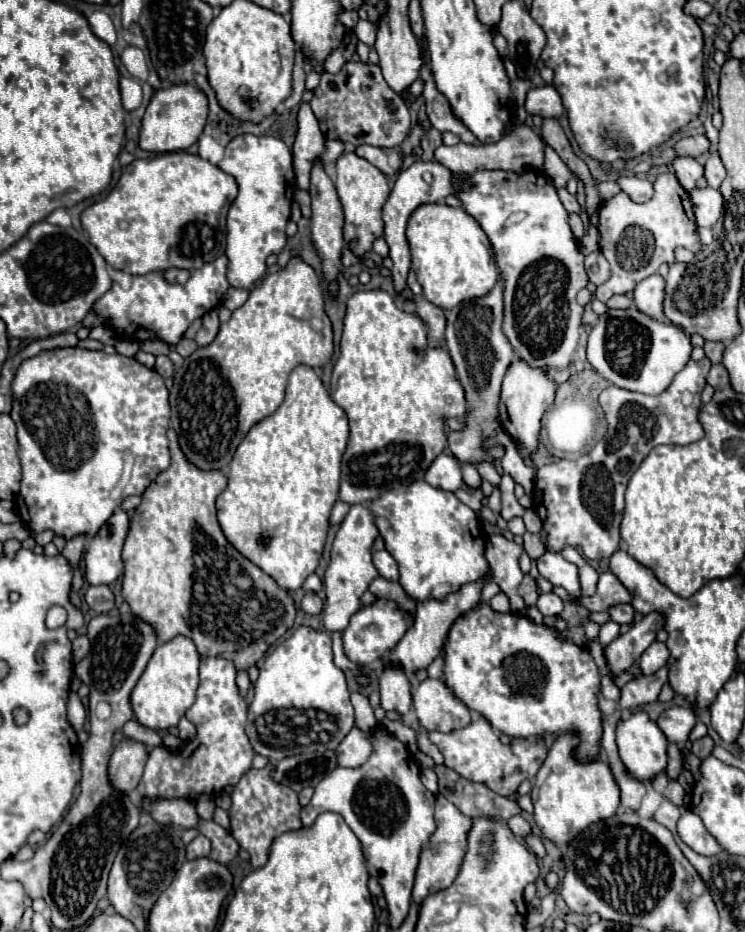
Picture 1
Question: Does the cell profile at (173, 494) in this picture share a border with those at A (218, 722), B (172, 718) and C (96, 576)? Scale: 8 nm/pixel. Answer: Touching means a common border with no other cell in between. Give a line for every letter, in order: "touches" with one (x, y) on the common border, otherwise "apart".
A: touches (224, 657)
B: touches (185, 636)
C: touches (122, 546)

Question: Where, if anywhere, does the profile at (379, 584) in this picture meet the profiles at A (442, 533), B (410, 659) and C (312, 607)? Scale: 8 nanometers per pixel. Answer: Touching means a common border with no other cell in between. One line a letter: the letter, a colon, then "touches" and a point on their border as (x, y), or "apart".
A: touches (407, 592)
B: touches (416, 610)
C: apart

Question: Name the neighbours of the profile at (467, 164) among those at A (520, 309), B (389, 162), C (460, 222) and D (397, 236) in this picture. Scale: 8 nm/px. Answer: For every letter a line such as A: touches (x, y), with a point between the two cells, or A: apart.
A: touches (495, 169)
B: apart
C: apart
D: touches (443, 165)

